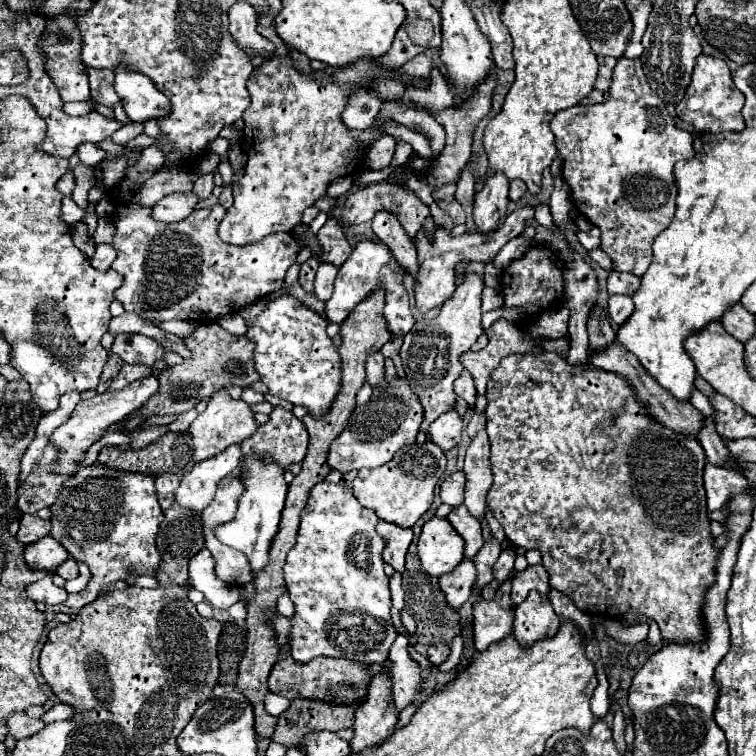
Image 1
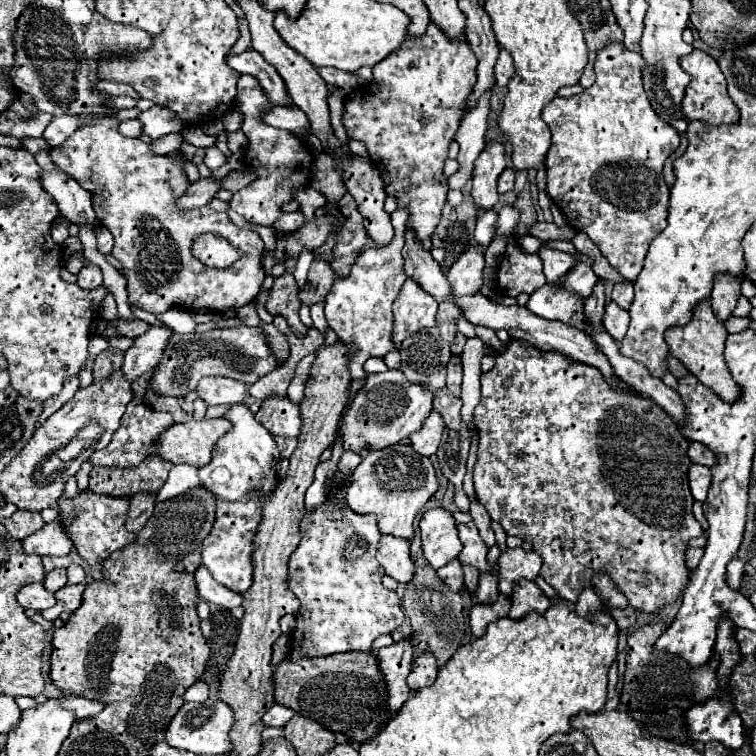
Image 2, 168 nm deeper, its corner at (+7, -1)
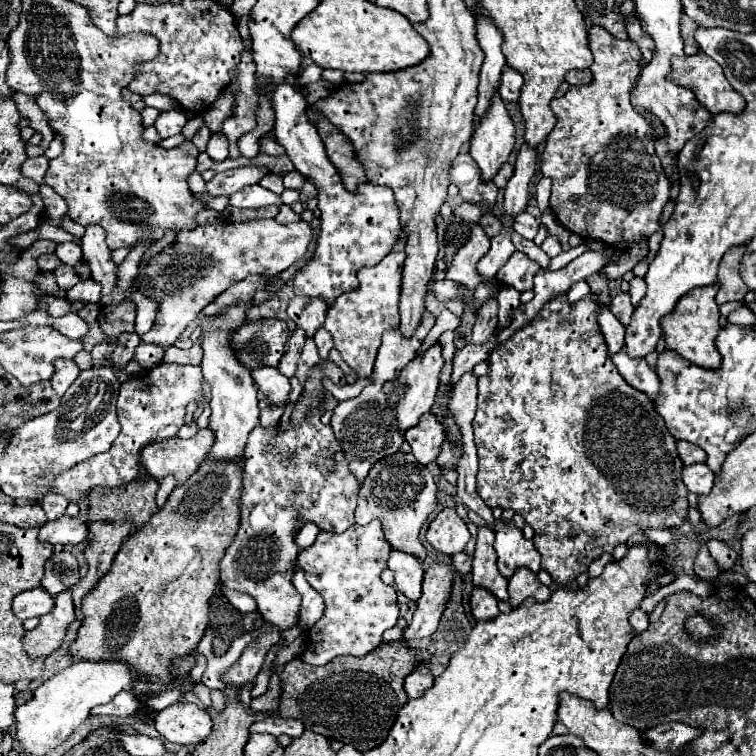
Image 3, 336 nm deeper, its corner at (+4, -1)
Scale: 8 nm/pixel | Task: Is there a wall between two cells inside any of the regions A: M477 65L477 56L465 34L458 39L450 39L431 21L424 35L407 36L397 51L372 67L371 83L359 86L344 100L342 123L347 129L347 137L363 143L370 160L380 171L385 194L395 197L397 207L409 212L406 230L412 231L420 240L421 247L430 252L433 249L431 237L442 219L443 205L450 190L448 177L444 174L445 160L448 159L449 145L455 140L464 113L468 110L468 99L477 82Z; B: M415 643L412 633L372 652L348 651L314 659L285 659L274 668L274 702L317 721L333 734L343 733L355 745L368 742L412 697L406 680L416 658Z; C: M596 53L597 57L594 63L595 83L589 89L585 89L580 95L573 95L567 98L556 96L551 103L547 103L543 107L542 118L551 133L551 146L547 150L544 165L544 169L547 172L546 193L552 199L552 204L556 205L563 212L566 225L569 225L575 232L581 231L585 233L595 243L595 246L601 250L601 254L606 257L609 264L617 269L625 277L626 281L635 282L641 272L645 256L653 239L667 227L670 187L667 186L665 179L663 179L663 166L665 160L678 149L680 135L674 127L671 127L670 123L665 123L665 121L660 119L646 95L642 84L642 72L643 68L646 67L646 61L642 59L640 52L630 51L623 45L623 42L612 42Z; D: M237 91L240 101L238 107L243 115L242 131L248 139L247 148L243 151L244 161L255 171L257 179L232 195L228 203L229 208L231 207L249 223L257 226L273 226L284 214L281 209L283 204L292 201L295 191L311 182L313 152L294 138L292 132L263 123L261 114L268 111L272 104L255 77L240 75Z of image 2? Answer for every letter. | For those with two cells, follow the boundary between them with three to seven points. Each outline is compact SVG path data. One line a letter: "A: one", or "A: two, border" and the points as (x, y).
A: one
B: two, border (375, 651), (377, 665), (385, 681), (386, 704), (391, 716)
C: one
D: one

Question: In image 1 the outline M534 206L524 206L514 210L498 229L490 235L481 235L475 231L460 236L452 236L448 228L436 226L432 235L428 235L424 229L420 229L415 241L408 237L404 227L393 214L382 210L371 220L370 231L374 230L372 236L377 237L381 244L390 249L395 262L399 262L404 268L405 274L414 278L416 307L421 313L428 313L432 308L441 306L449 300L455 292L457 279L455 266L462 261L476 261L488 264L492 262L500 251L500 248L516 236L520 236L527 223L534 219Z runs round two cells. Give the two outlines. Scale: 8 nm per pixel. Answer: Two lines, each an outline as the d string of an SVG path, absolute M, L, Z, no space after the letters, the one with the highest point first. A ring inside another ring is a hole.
M524 206L514 210L498 229L490 235L481 235L475 231L460 236L452 236L448 228L436 226L432 235L428 235L424 229L420 229L415 238L417 248L418 271L415 282L416 307L421 313L428 313L432 308L441 306L449 300L455 292L457 279L455 266L462 261L476 261L488 264L492 262L500 251L500 248L516 236L520 236L527 223L534 219L534 206Z
M382 210L371 220L369 230L374 230L372 236L377 237L381 244L390 249L395 262L399 262L405 274L412 276L415 281L418 271L417 248L415 241L408 237L399 220L393 214Z

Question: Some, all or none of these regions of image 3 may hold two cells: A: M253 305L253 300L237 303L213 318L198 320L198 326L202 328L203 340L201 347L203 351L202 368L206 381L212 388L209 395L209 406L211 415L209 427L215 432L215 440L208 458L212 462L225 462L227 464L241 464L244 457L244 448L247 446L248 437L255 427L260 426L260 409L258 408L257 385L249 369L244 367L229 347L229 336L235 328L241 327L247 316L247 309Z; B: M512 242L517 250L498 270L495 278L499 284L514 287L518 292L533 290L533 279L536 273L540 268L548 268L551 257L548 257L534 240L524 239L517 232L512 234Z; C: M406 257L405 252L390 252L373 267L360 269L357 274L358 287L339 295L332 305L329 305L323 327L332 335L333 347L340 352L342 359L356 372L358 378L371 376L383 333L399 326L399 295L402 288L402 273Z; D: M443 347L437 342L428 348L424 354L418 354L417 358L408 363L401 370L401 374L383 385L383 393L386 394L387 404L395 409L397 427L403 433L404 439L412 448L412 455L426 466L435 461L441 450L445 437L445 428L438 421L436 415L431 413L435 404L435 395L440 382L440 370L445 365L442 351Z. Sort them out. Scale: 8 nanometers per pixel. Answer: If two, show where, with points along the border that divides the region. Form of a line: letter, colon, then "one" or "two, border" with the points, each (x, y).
A: one
B: two, border (516, 250), (523, 252), (540, 267)
C: one
D: two, border (429, 412), (426, 412), (417, 423), (408, 428), (403, 434)

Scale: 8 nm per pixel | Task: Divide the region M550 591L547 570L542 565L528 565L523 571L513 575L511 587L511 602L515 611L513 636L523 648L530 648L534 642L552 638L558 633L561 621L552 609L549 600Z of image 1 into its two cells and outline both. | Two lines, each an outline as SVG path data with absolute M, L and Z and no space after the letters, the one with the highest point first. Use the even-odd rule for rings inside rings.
M532 565L521 572L514 573L511 587L511 602L513 607L522 604L532 591L549 597L551 587L547 570L542 565Z
M534 590L522 604L514 607L514 611L513 636L523 648L554 637L561 626L560 617L554 613L549 597Z

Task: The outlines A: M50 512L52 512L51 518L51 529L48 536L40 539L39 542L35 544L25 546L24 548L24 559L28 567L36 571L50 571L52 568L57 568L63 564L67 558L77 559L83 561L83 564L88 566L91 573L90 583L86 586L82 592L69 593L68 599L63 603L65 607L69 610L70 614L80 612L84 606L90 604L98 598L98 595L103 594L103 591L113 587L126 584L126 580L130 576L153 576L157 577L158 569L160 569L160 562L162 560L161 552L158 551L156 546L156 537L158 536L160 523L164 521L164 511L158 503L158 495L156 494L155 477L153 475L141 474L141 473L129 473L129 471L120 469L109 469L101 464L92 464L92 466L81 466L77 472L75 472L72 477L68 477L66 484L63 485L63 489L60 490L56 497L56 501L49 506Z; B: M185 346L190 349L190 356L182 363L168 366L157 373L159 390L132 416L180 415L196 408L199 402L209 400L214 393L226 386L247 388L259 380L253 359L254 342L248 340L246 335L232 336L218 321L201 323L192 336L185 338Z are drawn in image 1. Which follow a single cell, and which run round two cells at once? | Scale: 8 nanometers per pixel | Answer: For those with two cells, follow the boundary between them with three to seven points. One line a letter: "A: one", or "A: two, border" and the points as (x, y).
A: two, border (49, 534), (63, 547), (69, 556)
B: one

